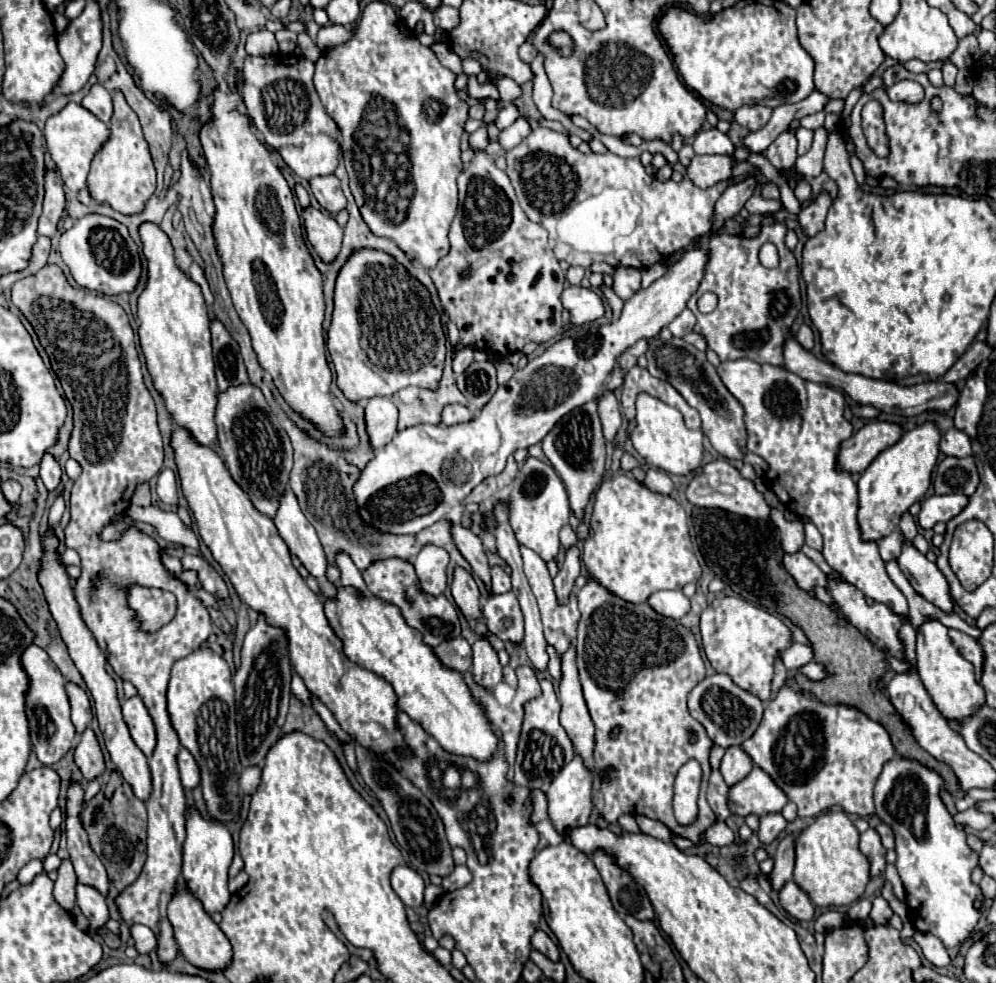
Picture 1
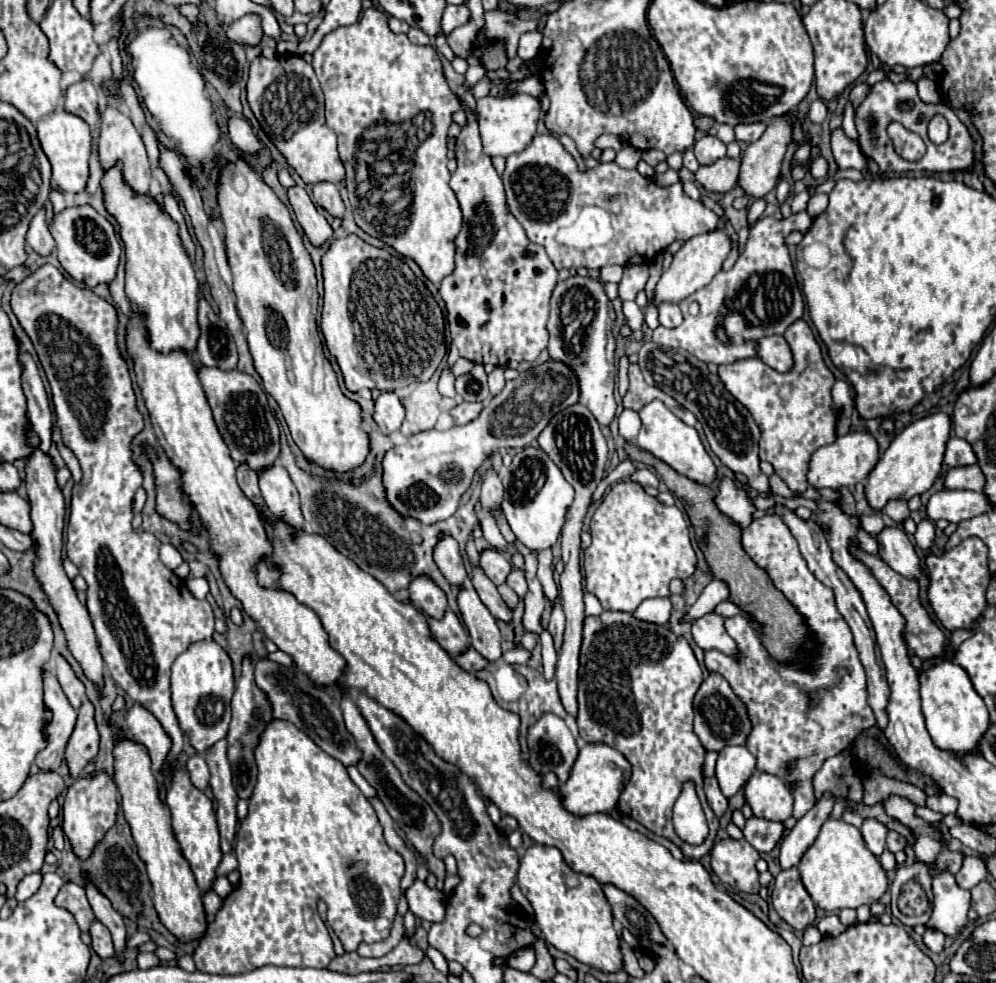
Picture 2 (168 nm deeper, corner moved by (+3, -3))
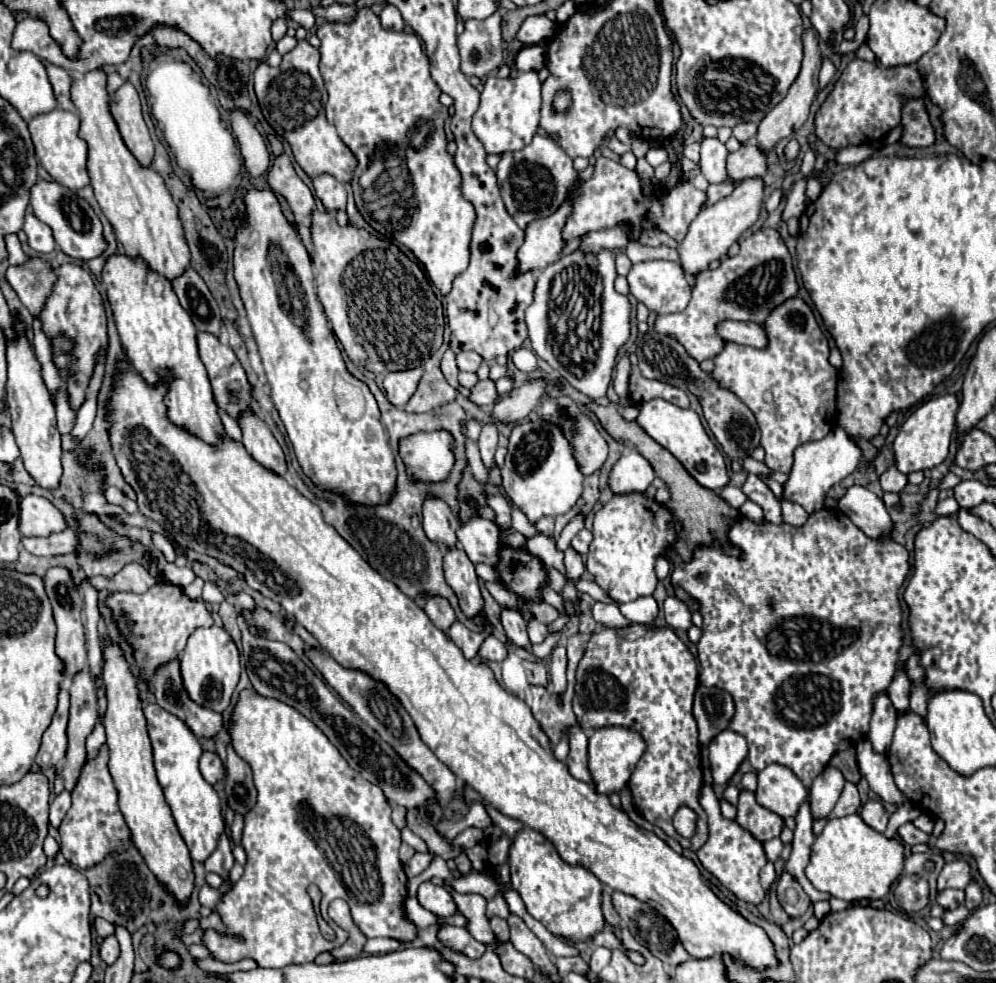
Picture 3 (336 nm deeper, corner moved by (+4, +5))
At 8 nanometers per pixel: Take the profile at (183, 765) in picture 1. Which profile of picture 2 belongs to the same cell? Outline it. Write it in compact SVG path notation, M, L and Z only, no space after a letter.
M192 756L188 758L186 762L186 768L190 772L190 780L196 788L200 790L206 790L208 784L210 784L210 772L208 772L208 766L206 766L206 760L202 756Z

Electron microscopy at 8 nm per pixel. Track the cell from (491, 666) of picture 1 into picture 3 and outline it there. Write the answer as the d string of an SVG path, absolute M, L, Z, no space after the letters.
M461 546L445 552L445 580L453 588L453 592L459 598L459 608L463 614L473 620L477 626L491 628L487 616L485 616L485 600L481 596L479 578L475 574L473 562L469 562L467 554L461 550Z

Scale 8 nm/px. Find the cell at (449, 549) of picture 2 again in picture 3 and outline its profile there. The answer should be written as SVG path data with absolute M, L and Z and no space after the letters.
M427 500L423 506L423 528L431 542L451 550L457 544L459 520L441 500Z

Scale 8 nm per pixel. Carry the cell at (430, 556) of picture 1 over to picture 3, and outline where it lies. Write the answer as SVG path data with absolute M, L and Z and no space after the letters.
M425 596L423 610L439 630L447 630L455 622L455 612L443 596Z

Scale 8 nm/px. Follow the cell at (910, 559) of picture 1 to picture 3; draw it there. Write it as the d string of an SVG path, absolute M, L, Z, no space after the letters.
M863 486L849 488L839 500L839 510L873 540L885 538L893 532L893 520L885 510L883 500Z

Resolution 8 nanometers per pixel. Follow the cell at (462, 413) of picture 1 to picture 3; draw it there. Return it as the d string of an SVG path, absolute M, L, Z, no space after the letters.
M481 380L477 382L477 386L471 388L469 400L477 406L485 406L485 404L493 404L497 400L497 390L493 380Z

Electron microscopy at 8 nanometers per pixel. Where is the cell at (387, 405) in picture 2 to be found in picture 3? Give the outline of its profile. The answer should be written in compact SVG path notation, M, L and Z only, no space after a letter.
M413 368L413 370L405 370L405 372L389 372L383 382L387 400L393 406L403 408L405 402L409 402L409 398L417 390L421 374L423 374L421 368Z

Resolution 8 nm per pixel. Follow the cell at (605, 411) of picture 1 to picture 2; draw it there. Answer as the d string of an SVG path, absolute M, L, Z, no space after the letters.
M570 276L566 280L558 280L552 298L550 298L550 316L546 322L546 330L550 334L548 354L552 360L566 362L578 374L580 384L580 404L586 406L600 424L608 426L616 414L614 402L614 322L616 312L604 292L604 282L600 278L588 276Z

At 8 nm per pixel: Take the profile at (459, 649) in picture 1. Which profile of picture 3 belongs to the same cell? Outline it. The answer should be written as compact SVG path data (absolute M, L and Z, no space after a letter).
M493 634L485 638L485 642L481 644L479 652L477 652L477 658L473 662L483 662L483 660L495 660L495 662L501 662L507 658L507 648L503 642L499 642Z

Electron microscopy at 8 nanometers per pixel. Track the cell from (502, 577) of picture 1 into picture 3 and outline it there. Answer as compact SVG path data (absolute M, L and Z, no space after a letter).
M471 518L469 524L457 530L457 538L473 564L479 562L489 566L499 564L501 542L499 542L499 526L495 522L483 518Z

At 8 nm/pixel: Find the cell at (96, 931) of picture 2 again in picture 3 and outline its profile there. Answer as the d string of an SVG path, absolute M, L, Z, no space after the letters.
M107 936L103 942L101 942L101 950L99 950L101 958L107 962L107 964L113 964L117 960L117 954L119 954L119 942L115 936Z

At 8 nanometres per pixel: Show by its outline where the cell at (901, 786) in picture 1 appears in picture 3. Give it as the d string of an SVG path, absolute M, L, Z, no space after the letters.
M945 888L937 894L937 904L943 906L945 910L953 910L953 908L965 904L965 892L955 890L955 888Z

